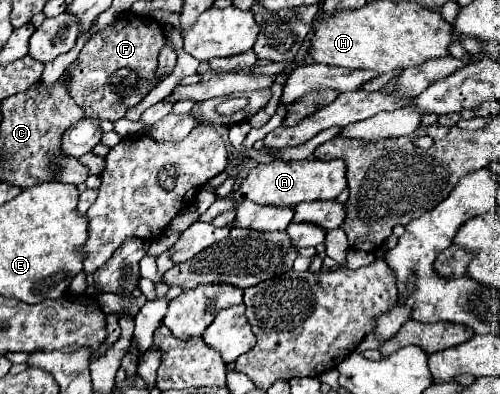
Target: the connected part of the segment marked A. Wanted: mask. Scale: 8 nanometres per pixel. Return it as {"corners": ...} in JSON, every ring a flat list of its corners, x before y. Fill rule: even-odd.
{"corners":[[307,159,307,161,271,161,271,163,259,163,239,185,239,189,233,193,233,209,217,215,211,223,215,227,232,227,236,218,237,203,241,199,251,199,265,205,285,205,295,207,301,201,315,201,315,199,335,199,343,189,347,187,345,181,345,161,333,159,333,161,319,161,319,159]]}

